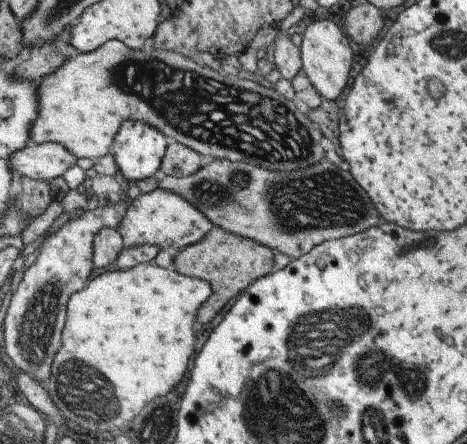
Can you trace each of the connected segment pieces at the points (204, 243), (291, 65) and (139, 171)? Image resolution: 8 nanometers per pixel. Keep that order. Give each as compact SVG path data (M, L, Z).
M213 226L212 230L200 242L173 255L175 257L172 267L180 274L210 282L212 294L196 312L196 322L208 324L230 300L234 299L236 302L236 299L253 281L270 273L274 266L275 252L260 242L229 233L220 226Z
M295 6L294 10L278 26L276 45L274 46L273 63L284 79L291 81L298 73L302 72L300 48L296 47L287 31L303 18L304 9Z
M140 120L122 122L111 146L122 176L135 184L160 170L168 148L166 136Z

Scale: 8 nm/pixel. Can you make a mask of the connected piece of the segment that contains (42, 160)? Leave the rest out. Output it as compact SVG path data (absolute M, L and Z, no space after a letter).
M31 142L24 150L12 154L8 164L12 166L12 174L32 180L53 181L62 177L68 168L76 166L76 160L74 154L56 142Z

